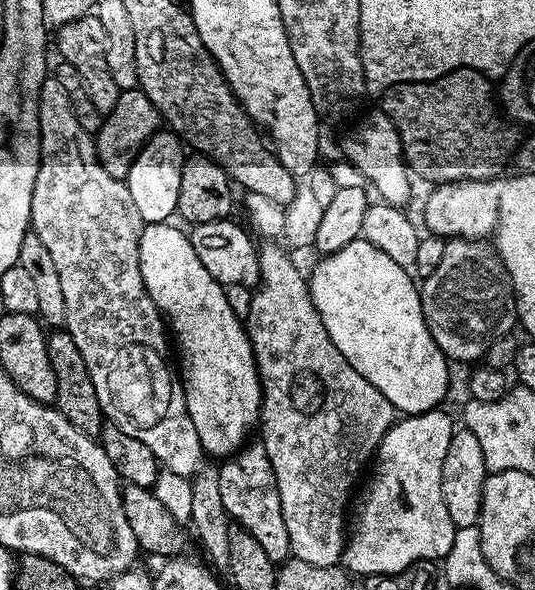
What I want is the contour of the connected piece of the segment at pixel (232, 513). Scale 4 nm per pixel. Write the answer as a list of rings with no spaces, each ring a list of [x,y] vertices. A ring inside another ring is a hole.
[[[250,441],[238,448],[233,455],[225,460],[226,464],[218,467],[221,500],[224,509],[237,526],[243,527],[256,541],[260,541],[260,549],[268,553],[275,565],[281,565],[291,558],[290,542],[288,541],[288,525],[284,525],[284,517],[280,513],[280,489],[276,485],[276,473],[272,473],[272,461],[268,461],[266,447],[260,441]]]

